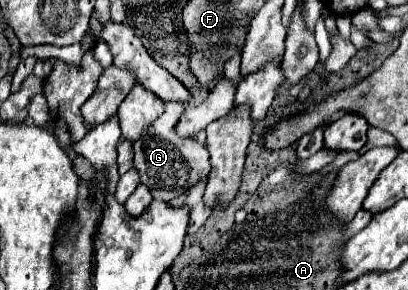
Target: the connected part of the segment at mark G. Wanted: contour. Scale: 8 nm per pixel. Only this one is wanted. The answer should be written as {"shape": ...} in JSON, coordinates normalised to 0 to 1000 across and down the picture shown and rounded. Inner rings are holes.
{"shape":[[[412,352],[402,393],[343,483],[328,490],[328,579],[343,593],[343,628],[368,648],[382,690],[417,697],[422,683],[456,662],[456,648],[471,648],[485,634],[485,621],[500,621],[515,600],[515,531],[505,503],[471,476],[441,476],[426,462],[426,428],[436,421],[451,372],[456,366],[441,352]]]}

